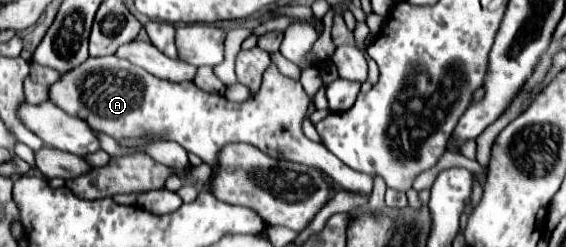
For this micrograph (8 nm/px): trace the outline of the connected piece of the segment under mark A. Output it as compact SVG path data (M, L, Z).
M116 55L98 59L90 57L84 65L68 71L50 87L50 101L66 113L84 119L94 131L102 131L116 141L136 137L176 141L188 153L194 153L204 163L208 163L212 167L212 177L220 167L218 153L224 145L250 143L268 153L272 159L304 163L324 171L344 191L360 193L366 197L372 193L370 175L348 169L348 165L336 159L328 149L324 149L324 145L304 137L300 123L306 117L310 97L304 93L300 81L284 77L274 63L264 73L260 93L254 99L238 105L230 103L226 97L202 91L192 81L170 83L152 77L148 71Z

